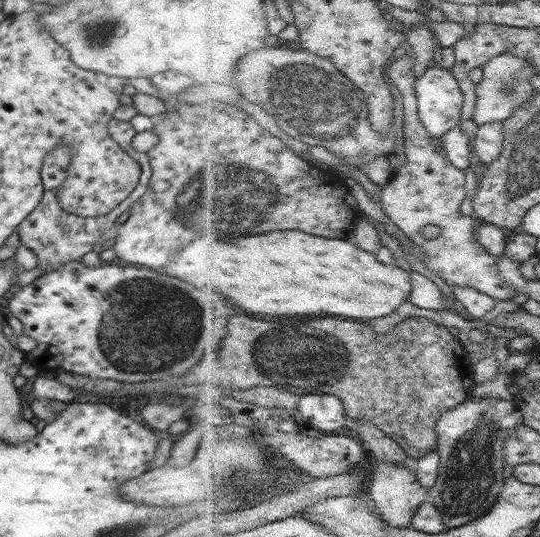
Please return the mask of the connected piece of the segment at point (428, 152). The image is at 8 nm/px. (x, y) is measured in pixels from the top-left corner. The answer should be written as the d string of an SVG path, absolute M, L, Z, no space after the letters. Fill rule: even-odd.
M416 52L404 53L389 68L390 77L398 84L406 105L406 136L408 162L396 171L381 194L382 207L391 221L424 252L424 264L429 274L441 277L450 285L475 287L497 301L511 300L516 289L501 275L500 258L494 256L479 241L476 215L465 215L463 203L467 199L467 175L449 157L446 141L430 132L420 116L420 101L416 91ZM437 225L442 233L438 238L427 239L423 229Z

